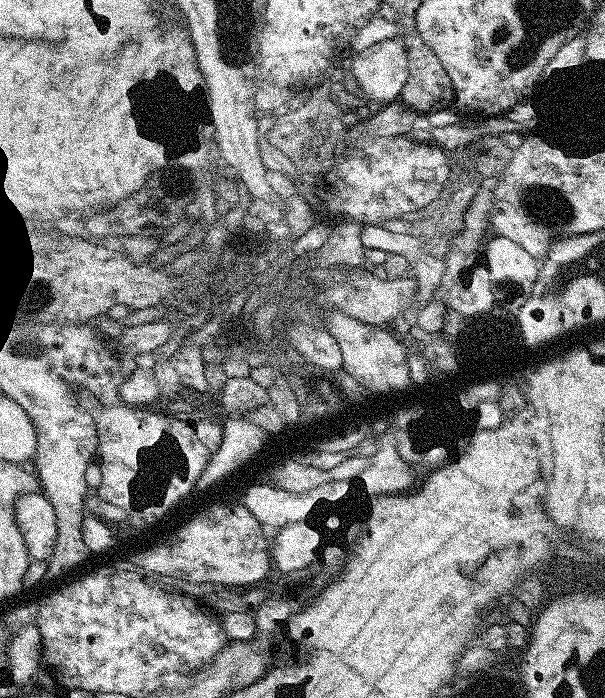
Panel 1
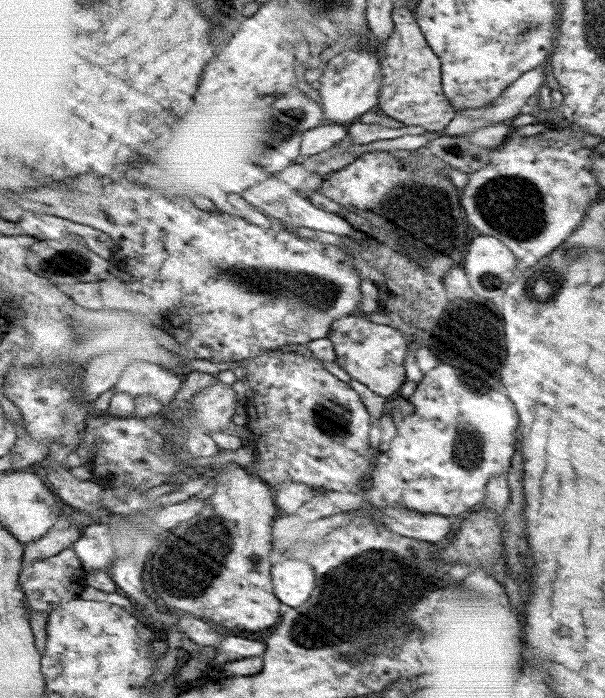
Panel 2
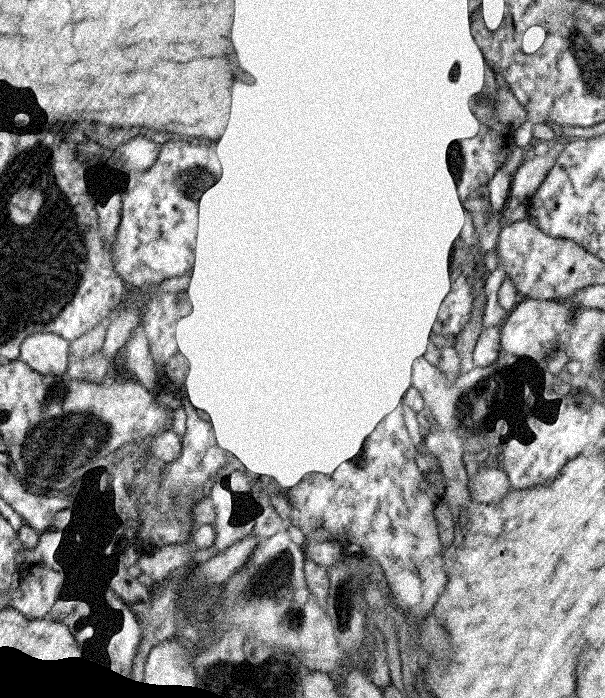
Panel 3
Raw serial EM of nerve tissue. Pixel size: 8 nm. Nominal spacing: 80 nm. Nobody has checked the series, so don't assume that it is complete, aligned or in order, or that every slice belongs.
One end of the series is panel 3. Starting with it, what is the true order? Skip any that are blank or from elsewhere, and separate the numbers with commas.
3, 2, 1

